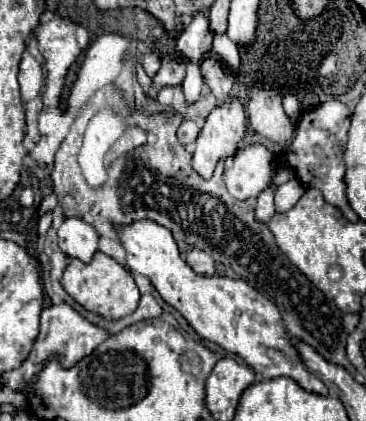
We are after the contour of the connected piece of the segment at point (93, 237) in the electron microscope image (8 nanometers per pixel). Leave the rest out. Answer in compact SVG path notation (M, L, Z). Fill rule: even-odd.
M68 217L60 229L58 229L58 245L60 249L68 255L68 257L78 257L80 261L88 263L92 259L92 255L98 251L98 233L94 231L94 227L90 223L86 223L80 217Z

